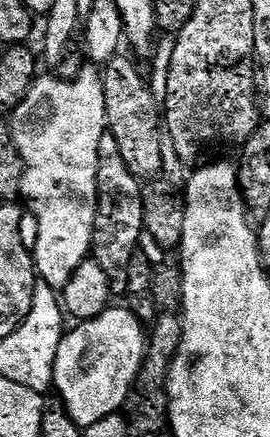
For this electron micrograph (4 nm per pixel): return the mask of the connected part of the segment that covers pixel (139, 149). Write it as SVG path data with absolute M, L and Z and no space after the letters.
M119 51L101 70L106 128L116 139L120 155L124 155L124 163L128 163L128 171L139 179L154 179L161 174L158 172L162 169L162 145L164 149L160 136L160 101L154 98L149 83L142 78L137 63L133 61L135 58L130 57Z

